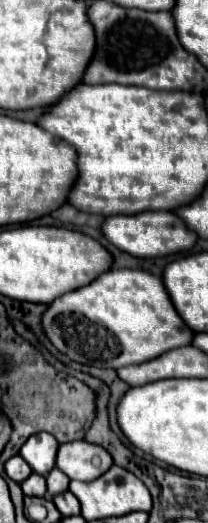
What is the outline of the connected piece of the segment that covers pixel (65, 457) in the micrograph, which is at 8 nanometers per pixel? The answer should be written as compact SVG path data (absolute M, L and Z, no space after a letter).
M86 440L66 442L66 444L60 444L58 448L56 466L64 474L68 474L70 480L90 482L102 476L112 464L114 460L106 448L100 448L98 444L92 444Z

